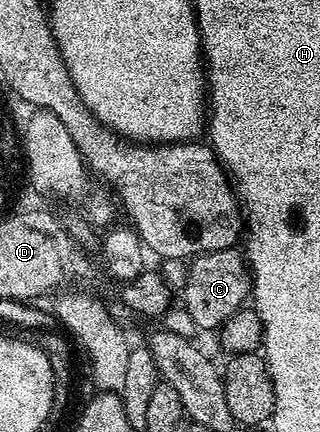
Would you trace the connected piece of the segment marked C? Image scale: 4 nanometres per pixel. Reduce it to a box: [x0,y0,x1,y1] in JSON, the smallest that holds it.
[182,250,252,332]

